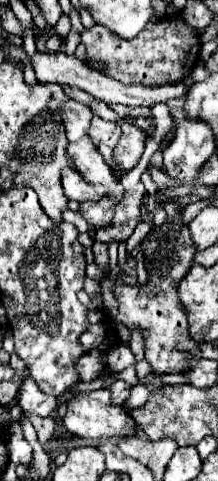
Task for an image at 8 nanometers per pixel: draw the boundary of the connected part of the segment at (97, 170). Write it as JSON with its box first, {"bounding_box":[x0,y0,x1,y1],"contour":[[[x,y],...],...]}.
{"bounding_box":[67,137,123,203],"contour":[[[83,137],[83,141],[75,141],[67,145],[67,155],[75,169],[93,185],[99,185],[105,189],[109,197],[113,197],[115,203],[123,199],[123,185],[115,177],[113,169],[103,161],[101,153],[95,149],[91,137]]]}

